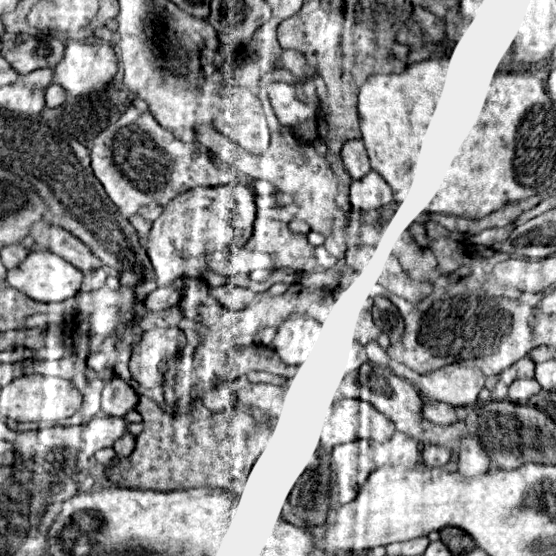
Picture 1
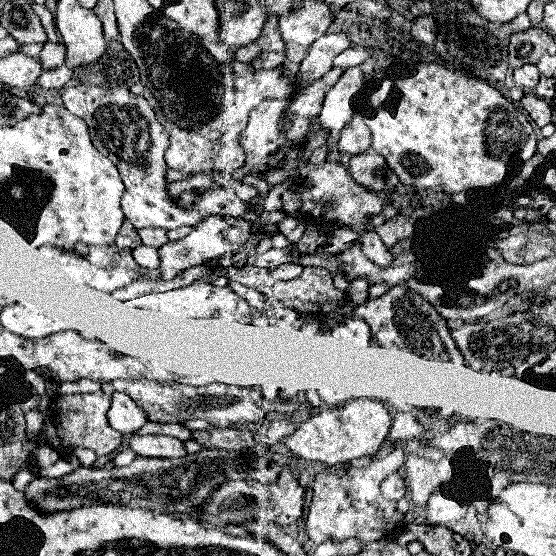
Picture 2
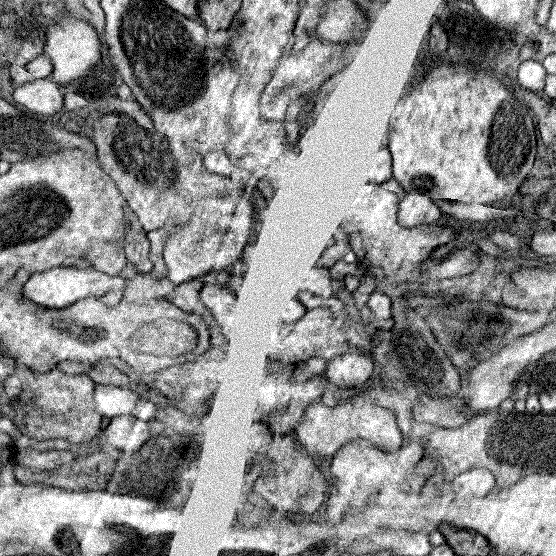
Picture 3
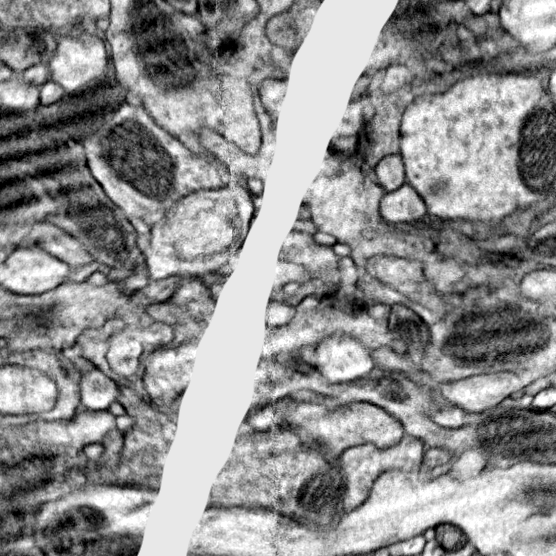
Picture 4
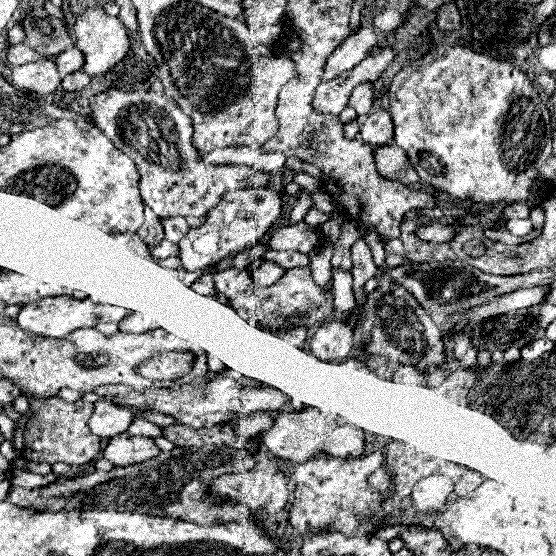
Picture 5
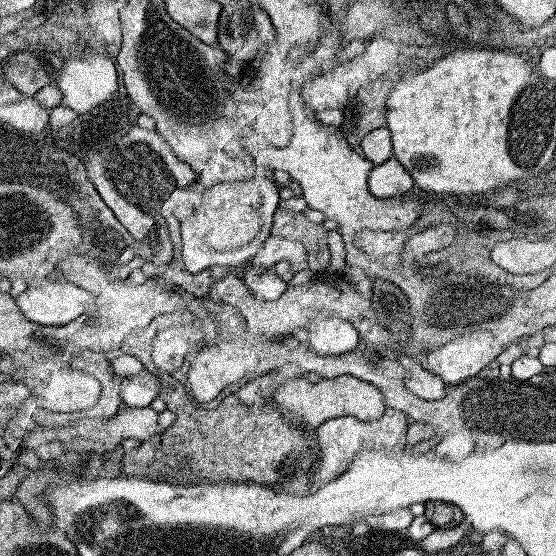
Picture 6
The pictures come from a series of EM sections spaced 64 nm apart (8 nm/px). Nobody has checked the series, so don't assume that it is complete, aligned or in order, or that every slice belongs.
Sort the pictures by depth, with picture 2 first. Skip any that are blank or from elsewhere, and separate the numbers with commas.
2, 5, 3, 6, 4, 1

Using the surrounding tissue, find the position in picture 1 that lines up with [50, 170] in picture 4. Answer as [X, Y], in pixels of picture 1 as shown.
[54, 171]

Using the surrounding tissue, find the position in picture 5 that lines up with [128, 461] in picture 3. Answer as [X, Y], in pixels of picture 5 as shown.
[127, 477]

